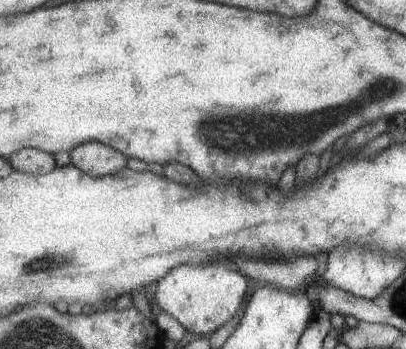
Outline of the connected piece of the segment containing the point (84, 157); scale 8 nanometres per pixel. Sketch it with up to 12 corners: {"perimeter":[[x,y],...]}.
{"perimeter":[[103,142],[73,150],[71,164],[105,176],[127,168],[127,156]]}

